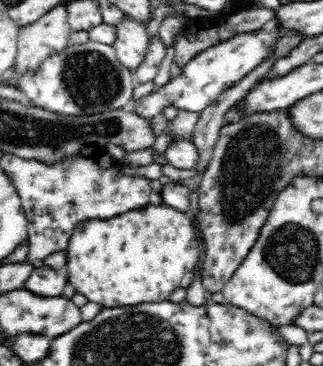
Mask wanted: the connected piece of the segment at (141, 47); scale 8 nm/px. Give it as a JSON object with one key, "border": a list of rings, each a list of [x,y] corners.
{"border":[[[123,16],[122,20],[114,27],[117,30],[115,32],[117,37],[111,47],[123,66],[134,72],[145,57],[151,37],[145,27],[131,16]]]}

